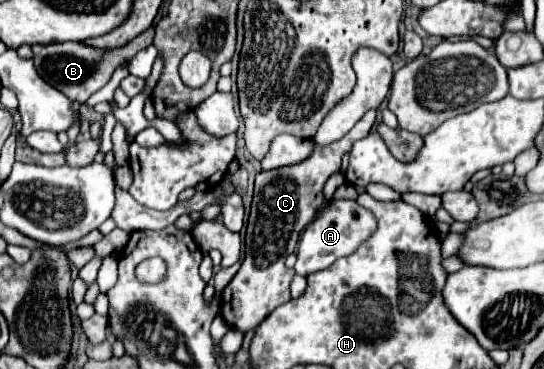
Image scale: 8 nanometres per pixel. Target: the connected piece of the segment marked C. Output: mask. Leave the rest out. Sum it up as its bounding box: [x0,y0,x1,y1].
[221,111,375,331]

